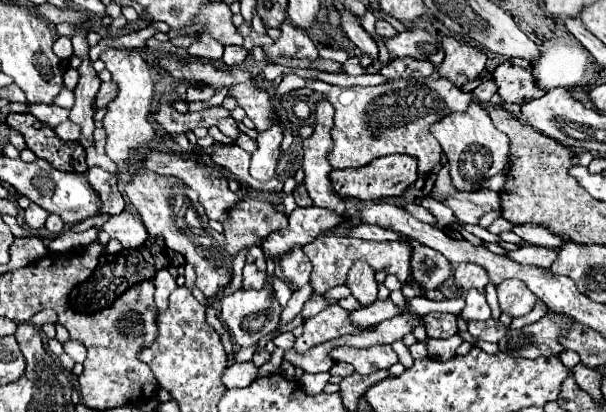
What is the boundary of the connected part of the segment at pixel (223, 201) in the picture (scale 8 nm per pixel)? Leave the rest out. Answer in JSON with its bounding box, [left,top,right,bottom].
[142,148,238,222]

